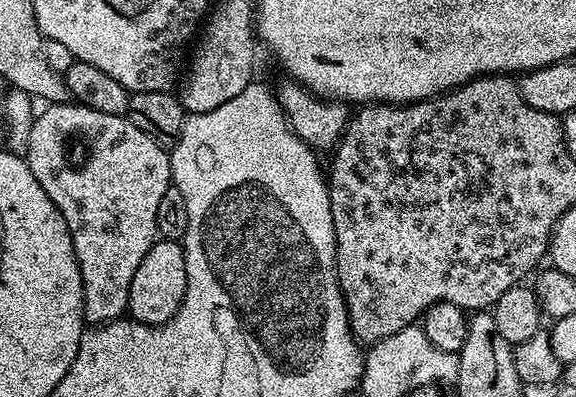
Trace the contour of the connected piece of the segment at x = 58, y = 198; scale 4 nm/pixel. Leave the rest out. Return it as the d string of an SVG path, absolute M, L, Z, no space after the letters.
M48 104L44 111L37 113L32 119L30 140L26 151L26 161L30 172L34 172L34 180L42 184L42 192L54 200L58 212L62 212L62 220L66 220L66 228L70 228L70 236L74 244L74 252L78 260L78 268L82 272L82 288L84 289L84 320L88 324L103 324L115 322L127 311L130 300L130 280L134 280L134 272L138 272L138 264L142 264L142 256L150 252L153 242L157 241L156 221L158 220L158 204L166 193L166 188L172 185L172 159L165 147L159 146L142 128L134 128L127 116L106 116L106 112L94 112L79 104Z

